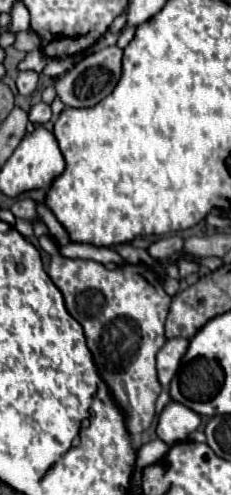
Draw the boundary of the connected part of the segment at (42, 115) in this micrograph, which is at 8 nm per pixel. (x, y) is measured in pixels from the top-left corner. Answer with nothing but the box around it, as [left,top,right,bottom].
[30,103,52,125]

